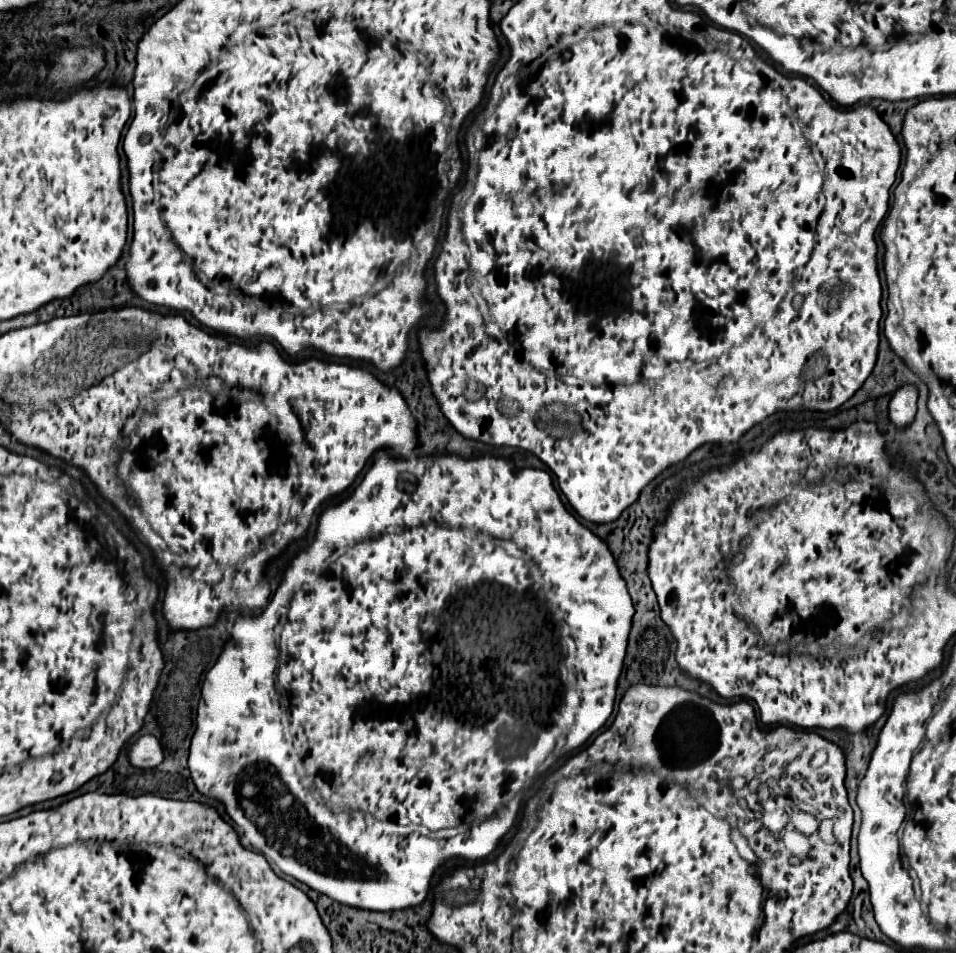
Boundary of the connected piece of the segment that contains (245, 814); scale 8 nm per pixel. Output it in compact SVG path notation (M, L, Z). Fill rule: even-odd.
M380 452L380 454L376 456L372 468L366 472L364 480L360 482L360 486L356 486L356 490L352 492L352 496L346 498L344 502L340 502L340 504L330 506L330 508L324 510L324 514L320 516L320 524L318 524L318 532L316 532L314 542L312 542L306 550L302 550L302 552L290 562L290 566L286 568L284 578L282 578L282 582L280 582L276 594L272 596L272 600L270 600L270 604L268 604L268 608L266 608L260 616L248 616L248 618L246 618L246 616L238 616L238 618L234 618L232 632L230 632L230 634L232 634L232 636L230 636L230 642L226 644L222 656L220 656L218 662L212 666L212 670L206 674L206 680L204 680L204 684L202 684L202 696L200 696L198 718L196 718L196 730L194 730L194 736L192 736L192 746L190 746L190 756L188 756L188 770L190 770L192 782L194 782L194 786L196 786L196 790L198 790L200 794L204 794L204 796L210 796L210 794L212 794L214 800L218 800L220 804L224 804L226 814L228 814L228 816L232 818L232 822L240 828L242 836L246 838L246 842L252 846L254 852L260 852L268 862L274 862L284 874L296 878L298 882L304 882L304 884L310 886L312 890L318 890L320 894L326 894L326 896L330 896L332 900L336 900L336 902L340 902L340 904L346 904L346 906L366 908L366 910L380 910L380 912L390 912L390 910L400 910L400 908L408 908L408 906L420 904L420 902L424 902L424 898L426 898L426 894L428 894L432 874L436 872L438 866L442 866L442 864L446 862L446 858L482 860L482 858L486 858L488 854L492 854L492 852L496 850L500 838L502 838L502 836L512 828L512 824L514 824L514 818L517 817L517 813L521 807L524 786L529 786L533 782L532 778L534 778L536 772L538 772L538 764L542 764L542 762L546 760L546 756L548 756L552 750L554 751L547 761L551 766L555 766L563 757L580 749L582 744L584 744L594 732L598 732L598 730L606 724L606 720L610 718L612 708L614 708L616 682L618 682L618 676L620 676L620 672L622 672L622 662L624 662L624 656L626 656L626 636L630 634L630 620L632 620L632 616L634 616L634 606L632 606L630 594L628 594L628 590L626 590L626 582L624 582L622 576L620 576L618 566L616 566L616 562L614 562L614 558L612 558L612 554L610 554L606 542L600 540L598 536L594 536L588 528L584 528L584 526L564 508L564 504L562 504L558 492L556 492L554 486L552 486L552 478L550 478L548 472L538 470L538 468L518 468L512 460L504 460L504 458L462 460L462 458L458 458L458 456L424 456L424 458L406 456L406 458L396 460L396 458L390 458L390 456L386 456L386 454ZM348 546L358 546L356 558L332 558L334 552L344 550L344 548L348 548ZM324 574L332 574L332 576L329 575L328 580L322 580ZM478 584L482 584L482 612L478 612ZM560 649L563 654L563 665L565 668L560 668L560 664L562 664ZM574 708L576 708L574 724L572 724L572 728L568 730L564 743L557 743L554 749L554 744L556 744L558 736L562 734L562 728L560 728L556 722L558 718L567 718L567 715L573 715L572 711ZM284 714L288 714L292 746L294 746L296 756L302 760L302 764L304 764L304 768L306 768L306 772L308 772L310 786L304 786L300 774L298 774L294 768L288 768L288 742L286 742L286 738L284 738L284 728L282 728L282 716L284 716ZM482 716L484 716L484 732L478 732L478 730L474 728L474 720L482 720ZM368 816L370 816L370 818L373 816L373 821L376 821L372 829L368 829L368 820L370 820Z

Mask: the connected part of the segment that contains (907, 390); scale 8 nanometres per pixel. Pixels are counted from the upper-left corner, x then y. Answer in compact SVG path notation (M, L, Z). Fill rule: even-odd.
M904 386L892 394L888 414L890 414L890 420L896 428L906 428L914 422L916 398L918 398L918 392L914 386Z

